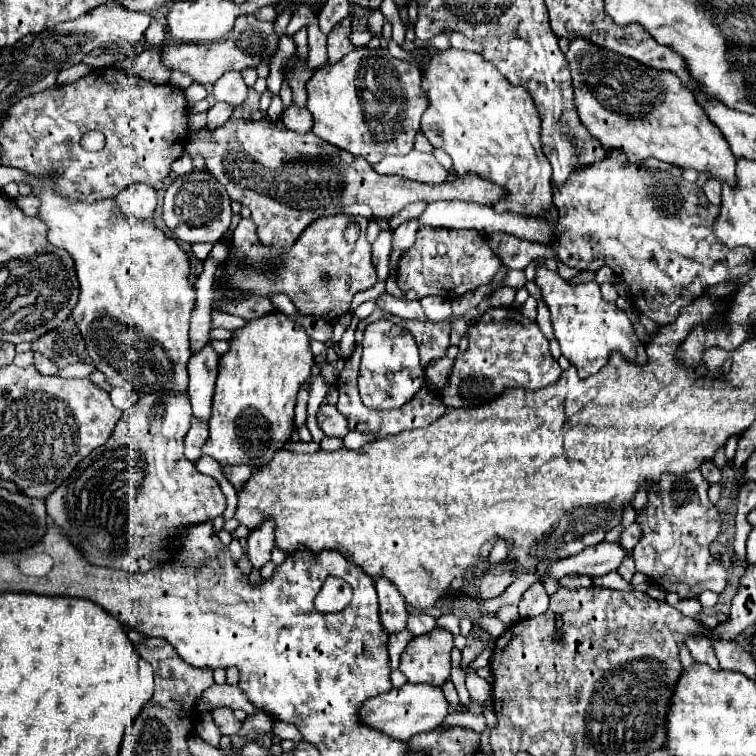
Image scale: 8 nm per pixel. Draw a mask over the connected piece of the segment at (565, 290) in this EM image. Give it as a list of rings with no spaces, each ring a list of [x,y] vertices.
[[[545,266],[537,268],[535,284],[543,292],[543,300],[551,312],[555,340],[561,346],[563,356],[577,368],[579,378],[587,378],[599,372],[613,352],[621,352],[623,358],[635,364],[647,364],[647,352],[641,340],[635,336],[635,330],[623,310],[615,304],[609,304],[601,298],[599,284],[589,282],[583,286],[569,286],[557,272],[547,270]]]

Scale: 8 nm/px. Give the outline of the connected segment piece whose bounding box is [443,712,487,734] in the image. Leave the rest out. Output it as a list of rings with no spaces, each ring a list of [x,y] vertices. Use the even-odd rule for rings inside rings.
[[[451,712],[447,716],[447,720],[443,722],[443,726],[451,726],[451,724],[467,724],[467,728],[475,730],[477,734],[483,732],[485,724],[485,716],[483,714],[473,714],[473,712]]]

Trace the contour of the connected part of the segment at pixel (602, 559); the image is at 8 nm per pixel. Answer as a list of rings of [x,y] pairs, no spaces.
[[[601,542],[597,546],[583,550],[581,554],[575,554],[575,556],[555,562],[551,566],[551,570],[543,576],[543,580],[547,576],[553,576],[559,580],[565,574],[585,574],[589,578],[603,576],[607,572],[617,570],[625,556],[627,556],[627,552],[617,542]]]

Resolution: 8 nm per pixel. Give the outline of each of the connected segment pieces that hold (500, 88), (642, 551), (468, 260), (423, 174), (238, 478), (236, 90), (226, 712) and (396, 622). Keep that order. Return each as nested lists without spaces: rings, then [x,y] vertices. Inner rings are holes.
[[[451,48],[439,52],[439,60],[433,58],[423,68],[429,108],[423,114],[421,128],[433,148],[441,148],[451,156],[457,176],[475,174],[505,190],[505,198],[493,204],[495,212],[507,210],[547,220],[553,204],[551,164],[541,150],[541,118],[527,90],[507,82],[491,62],[475,52]]]
[[[699,470],[683,474],[683,478],[671,478],[663,474],[659,486],[651,490],[647,506],[637,512],[637,524],[643,534],[637,546],[631,550],[637,572],[657,582],[665,592],[675,592],[681,598],[697,598],[701,592],[723,592],[727,584],[727,570],[715,562],[709,552],[709,544],[717,538],[719,512],[707,498],[709,482]]]
[[[421,228],[417,232],[417,242],[409,248],[397,268],[399,288],[406,292],[415,290],[419,298],[441,296],[445,300],[455,300],[467,290],[489,284],[497,274],[501,262],[489,248],[487,236],[475,230],[447,230],[447,228]],[[437,244],[447,246],[447,254],[437,254]]]
[[[411,150],[407,156],[387,156],[373,166],[379,174],[393,174],[421,184],[441,184],[447,180],[447,170],[433,154]]]
[[[223,466],[221,468],[225,478],[239,490],[243,486],[243,482],[251,476],[251,466]]]
[[[233,70],[223,74],[213,86],[213,96],[217,102],[225,102],[229,106],[243,104],[247,98],[247,86],[243,82],[243,76]]]
[[[217,708],[217,710],[213,710],[213,720],[219,726],[221,734],[225,734],[229,738],[239,734],[239,730],[241,730],[241,722],[233,716],[231,708]]]
[[[377,578],[375,580],[377,586],[377,594],[379,594],[379,618],[383,622],[383,630],[387,634],[395,634],[407,628],[407,604],[403,602],[403,596],[399,594],[399,590],[395,590],[395,586],[391,586],[391,582],[387,582],[385,578]]]

